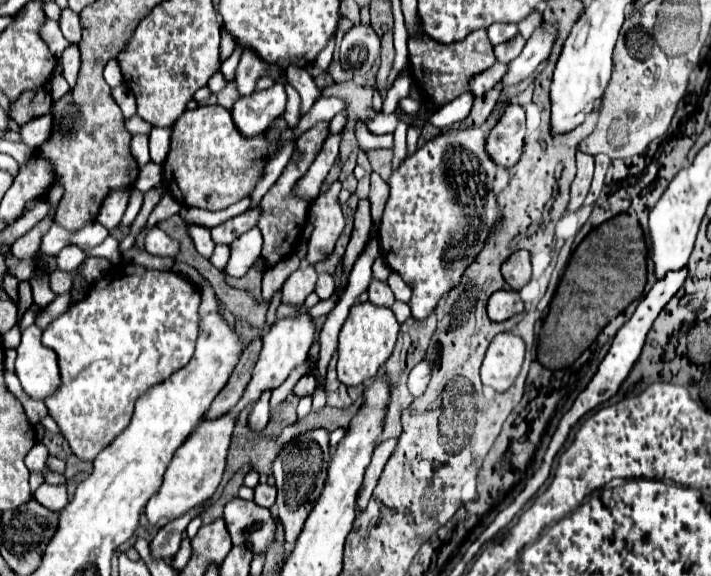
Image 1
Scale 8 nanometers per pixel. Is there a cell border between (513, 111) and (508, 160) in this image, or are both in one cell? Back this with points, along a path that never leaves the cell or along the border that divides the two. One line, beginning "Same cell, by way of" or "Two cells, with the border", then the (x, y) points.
Same cell, by way of (509, 137)

